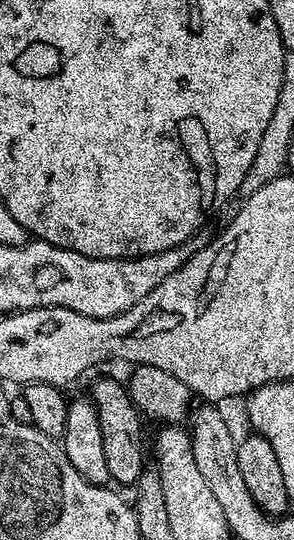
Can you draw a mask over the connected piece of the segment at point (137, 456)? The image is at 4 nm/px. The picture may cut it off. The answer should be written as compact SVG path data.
M102 377L88 390L88 396L96 407L96 415L100 415L100 435L104 437L104 459L108 463L110 481L133 486L148 465L148 433L146 437L142 430L143 418L130 398L129 388L114 377Z

